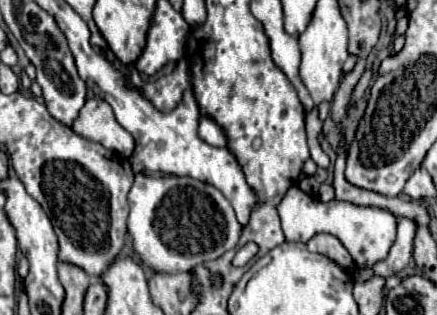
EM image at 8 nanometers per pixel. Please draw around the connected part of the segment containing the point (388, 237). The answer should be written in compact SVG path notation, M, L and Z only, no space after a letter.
M292 186L282 196L282 202L276 206L276 210L280 214L282 230L284 230L284 236L288 242L308 242L314 234L328 232L344 244L344 248L350 252L356 268L372 268L376 262L384 260L396 240L396 218L392 212L388 212L384 208L356 206L356 204L344 202L344 200L320 202L318 198Z

